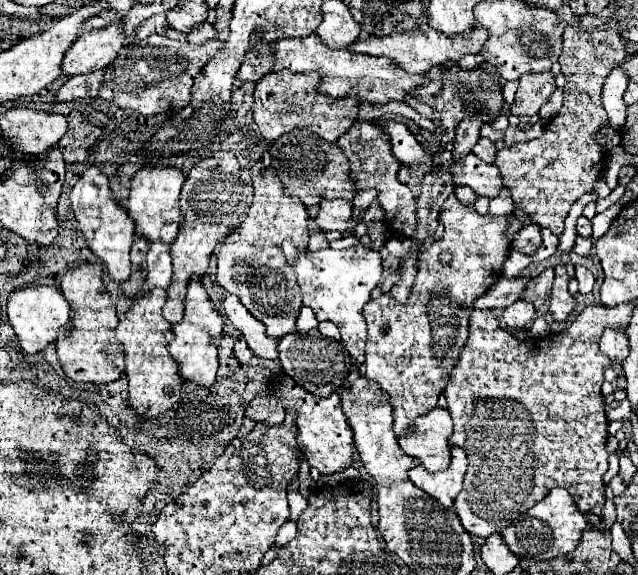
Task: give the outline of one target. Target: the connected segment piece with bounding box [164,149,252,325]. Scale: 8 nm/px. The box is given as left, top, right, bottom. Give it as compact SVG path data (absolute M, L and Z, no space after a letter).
M228 149L212 151L212 157L202 159L188 173L186 189L180 195L180 207L182 207L180 233L172 243L174 277L172 277L172 285L168 287L168 301L164 305L164 317L172 325L178 323L184 315L186 287L190 283L190 277L206 273L214 247L218 245L218 241L224 242L226 235L242 223L250 199L252 199L250 167L242 167L240 161L234 159L234 153Z

